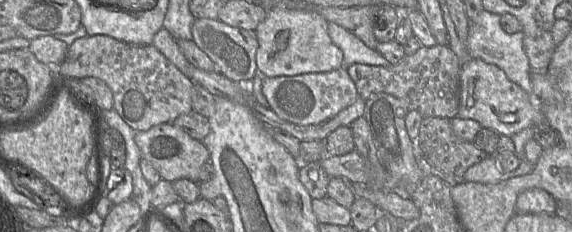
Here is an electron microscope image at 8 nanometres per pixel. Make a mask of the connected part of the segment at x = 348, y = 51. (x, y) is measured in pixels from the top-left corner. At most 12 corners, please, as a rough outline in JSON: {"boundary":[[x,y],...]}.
{"boundary":[[336,23],[328,34],[343,52],[343,67],[389,62]]}

